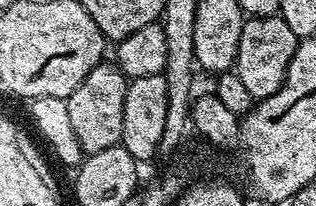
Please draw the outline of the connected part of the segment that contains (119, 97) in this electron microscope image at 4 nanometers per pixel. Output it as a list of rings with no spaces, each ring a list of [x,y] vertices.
[[[103,63],[88,71],[88,79],[84,79],[84,83],[80,83],[80,87],[76,87],[76,91],[66,98],[68,115],[72,118],[72,131],[76,131],[76,139],[80,142],[83,154],[108,151],[108,147],[121,142],[127,84],[128,78],[117,64]]]

